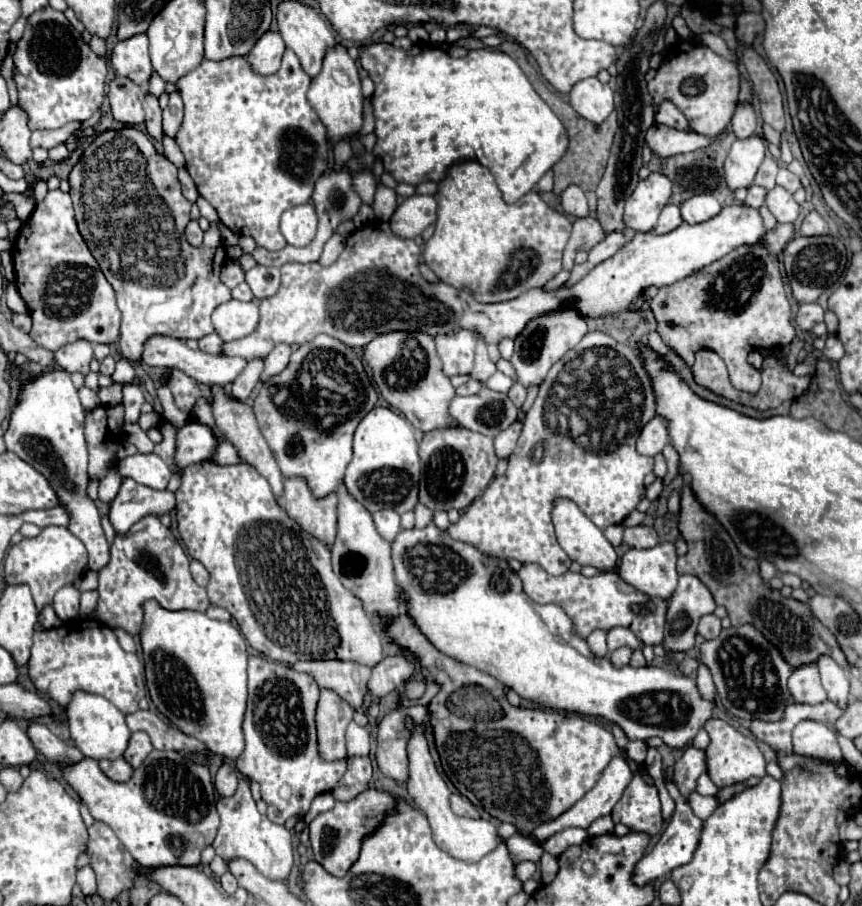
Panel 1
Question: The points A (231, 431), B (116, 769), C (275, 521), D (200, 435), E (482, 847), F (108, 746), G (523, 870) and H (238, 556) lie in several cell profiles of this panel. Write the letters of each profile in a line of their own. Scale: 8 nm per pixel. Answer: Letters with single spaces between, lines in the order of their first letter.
A
B
C H
D
E
F
G

